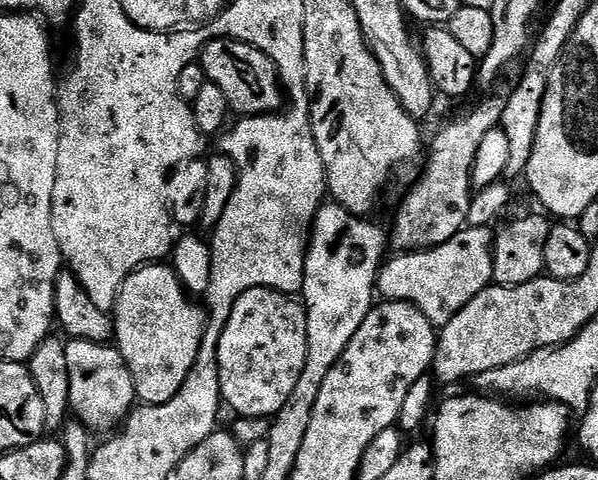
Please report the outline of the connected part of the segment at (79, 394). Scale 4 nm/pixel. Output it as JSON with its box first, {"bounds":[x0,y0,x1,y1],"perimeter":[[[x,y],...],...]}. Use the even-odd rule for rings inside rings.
{"bounds":[67,340,137,431],"perimeter":[[[70,340],[67,344],[67,371],[71,375],[69,408],[72,416],[91,431],[112,430],[133,412],[137,388],[123,355],[112,344]]]}

